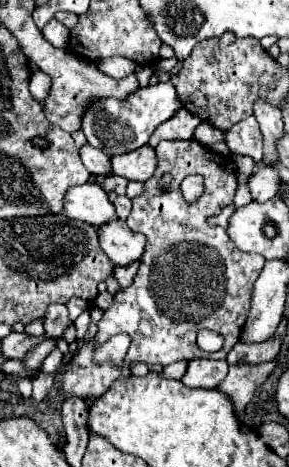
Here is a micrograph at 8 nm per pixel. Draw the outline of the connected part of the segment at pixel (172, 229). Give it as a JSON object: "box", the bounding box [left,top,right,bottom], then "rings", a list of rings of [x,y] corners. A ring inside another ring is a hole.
{"box":[59,139,265,401],"rings":[[[195,139],[161,141],[155,147],[155,153],[157,153],[157,169],[155,169],[153,177],[143,183],[143,187],[145,187],[143,195],[133,199],[133,209],[127,217],[129,229],[143,233],[145,239],[147,239],[145,251],[139,259],[141,261],[139,271],[137,271],[131,287],[115,293],[113,303],[109,305],[109,309],[105,309],[105,313],[99,321],[99,331],[91,339],[91,343],[85,343],[73,355],[73,359],[71,359],[71,363],[69,363],[65,375],[61,377],[61,383],[59,383],[59,393],[63,397],[79,397],[83,401],[99,397],[99,395],[103,395],[103,391],[107,391],[107,387],[113,383],[113,379],[117,379],[119,375],[129,375],[129,365],[135,363],[135,361],[141,361],[149,367],[151,365],[163,365],[165,367],[173,361],[191,361],[195,357],[199,357],[199,359],[225,359],[227,353],[231,351],[231,347],[239,341],[237,339],[239,327],[243,325],[243,319],[247,317],[251,287],[253,287],[255,279],[259,277],[259,273],[265,265],[265,259],[261,255],[251,255],[251,253],[239,251],[231,243],[231,239],[227,239],[227,231],[223,227],[209,225],[211,215],[215,215],[221,207],[233,203],[235,189],[237,189],[237,177],[235,177],[233,161],[229,157],[223,157],[223,155],[211,151],[209,147],[201,145]],[[163,173],[173,175],[173,185],[167,193],[157,191],[157,181],[159,181],[157,177],[161,177]],[[187,175],[201,175],[203,177],[203,193],[195,203],[187,203],[183,199],[181,191],[179,191],[179,185]],[[201,329],[211,329],[211,331],[221,333],[225,337],[223,349],[215,351],[215,353],[201,351],[197,347],[197,333]],[[117,333],[127,333],[131,337],[131,347],[127,351],[125,365],[121,369],[115,369],[111,365],[91,363],[91,351],[95,351],[95,347],[99,343],[103,343],[103,339],[109,339],[111,335],[117,335]]]}

